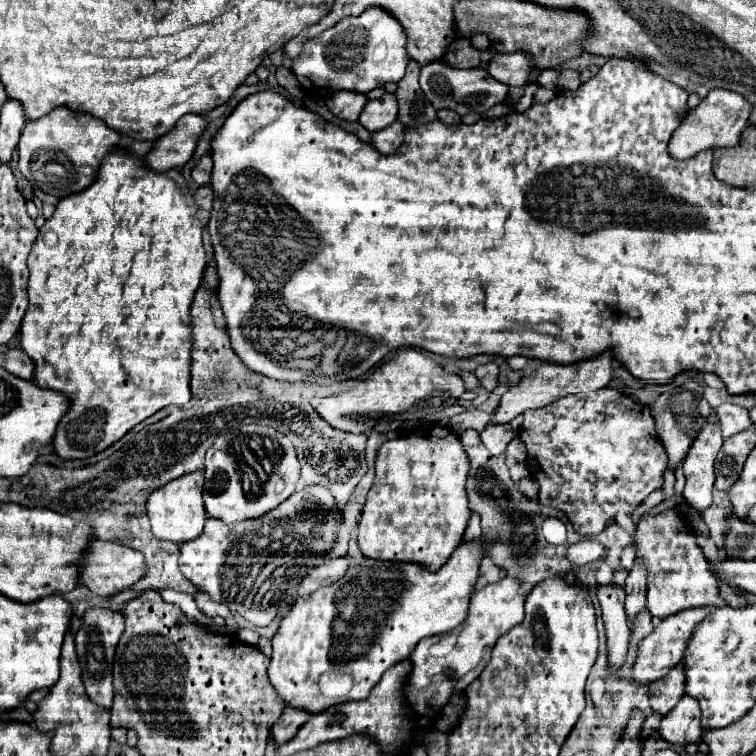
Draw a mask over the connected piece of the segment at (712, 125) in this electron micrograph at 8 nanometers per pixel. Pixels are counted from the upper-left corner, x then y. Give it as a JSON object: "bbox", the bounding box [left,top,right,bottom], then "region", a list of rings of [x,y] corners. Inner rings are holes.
{"bbox":[669,90,751,160],"region":[[[711,90],[701,100],[701,104],[695,110],[691,110],[681,122],[681,126],[677,126],[677,130],[673,132],[673,140],[669,140],[669,156],[685,160],[701,150],[737,146],[739,134],[743,132],[743,128],[749,126],[749,110],[751,104],[741,94],[729,90]]]}

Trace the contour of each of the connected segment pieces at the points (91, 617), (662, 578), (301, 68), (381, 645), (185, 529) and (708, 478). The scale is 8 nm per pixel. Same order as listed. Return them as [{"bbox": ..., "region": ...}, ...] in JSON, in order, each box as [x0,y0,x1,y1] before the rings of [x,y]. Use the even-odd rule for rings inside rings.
[{"bbox":[75,608,125,710],"region":[[[89,608],[81,618],[81,626],[75,634],[77,658],[83,668],[83,686],[87,690],[87,696],[97,706],[107,710],[111,708],[113,702],[113,656],[115,656],[115,646],[123,634],[123,628],[125,628],[123,614],[103,608]]]},{"bbox":[635,510,728,618],"region":[[[675,510],[663,514],[645,514],[635,530],[637,540],[637,562],[645,562],[649,568],[649,588],[647,588],[647,608],[653,618],[667,618],[687,608],[697,606],[728,606],[720,596],[715,576],[707,568],[703,550],[695,544],[695,534],[691,532],[687,520]]]},{"bbox":[291,8,409,98],"region":[[[369,8],[357,18],[343,18],[337,26],[305,42],[291,72],[297,76],[309,96],[327,98],[333,90],[371,92],[387,82],[399,82],[405,76],[409,56],[405,52],[407,36],[401,24],[381,8]]]},{"bbox":[267,540,483,714],"region":[[[477,540],[461,542],[439,572],[429,572],[419,564],[385,560],[365,560],[359,566],[351,566],[335,584],[323,586],[307,598],[299,598],[281,620],[277,634],[271,638],[273,654],[267,670],[271,686],[287,706],[309,714],[321,714],[321,710],[341,702],[365,700],[371,688],[381,680],[383,672],[393,664],[407,660],[419,640],[449,632],[465,620],[469,596],[473,594],[473,584],[479,578],[481,560],[483,544]]]},{"bbox":[147,472,207,544],"region":[[[191,472],[155,490],[147,500],[147,516],[151,520],[153,534],[161,540],[169,540],[175,544],[183,544],[187,540],[197,538],[203,532],[203,524],[207,518],[201,492],[203,492],[203,472]]]},{"bbox":[683,422,723,512],"region":[[[709,422],[695,440],[697,442],[691,444],[691,450],[683,464],[687,478],[683,488],[683,498],[697,512],[703,512],[705,508],[711,506],[711,492],[715,482],[713,466],[717,452],[721,450],[723,444],[721,426],[717,422]]]}]

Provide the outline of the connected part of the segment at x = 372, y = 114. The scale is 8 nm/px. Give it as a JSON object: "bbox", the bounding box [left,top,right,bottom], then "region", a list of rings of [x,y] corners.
{"bbox":[359,94,397,132],"region":[[[385,94],[381,100],[369,100],[359,116],[359,122],[369,132],[383,130],[395,120],[397,120],[397,100],[393,94]]]}

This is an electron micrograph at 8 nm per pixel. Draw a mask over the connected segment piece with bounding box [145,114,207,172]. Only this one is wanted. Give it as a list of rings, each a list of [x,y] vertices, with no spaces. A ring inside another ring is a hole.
[[[185,114],[169,134],[163,134],[145,156],[147,166],[153,172],[167,172],[171,168],[181,168],[193,154],[195,142],[201,130],[207,126],[201,114]]]

